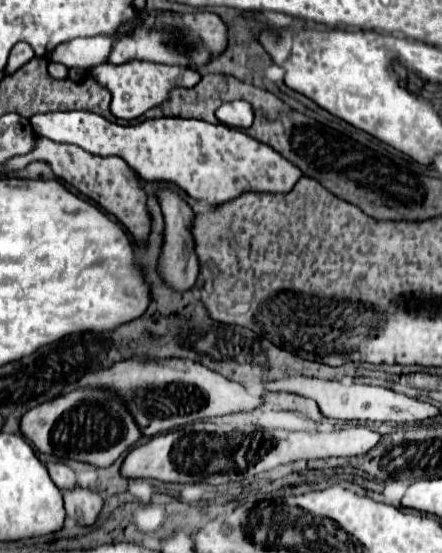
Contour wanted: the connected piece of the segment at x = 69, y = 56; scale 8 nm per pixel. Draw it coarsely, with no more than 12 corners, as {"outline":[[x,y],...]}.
{"outline":[[75,38],[51,62],[93,68],[107,62],[115,38]]}

